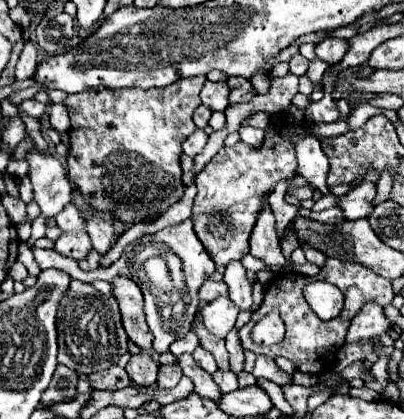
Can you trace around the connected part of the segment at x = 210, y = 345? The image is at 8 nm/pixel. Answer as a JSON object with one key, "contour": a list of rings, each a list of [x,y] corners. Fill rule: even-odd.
{"contour":[[[201,321],[193,323],[193,329],[195,329],[197,337],[199,337],[201,347],[205,347],[205,349],[215,357],[219,369],[221,369],[221,371],[229,371],[231,367],[229,367],[229,353],[227,353],[227,349],[225,349],[225,341],[219,339],[219,337],[215,337],[215,335],[211,335]]]}

